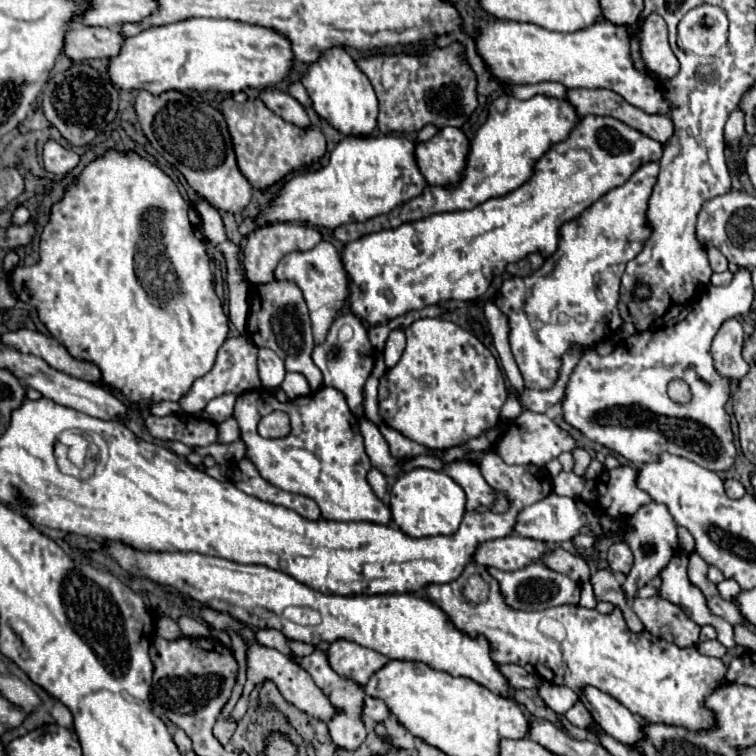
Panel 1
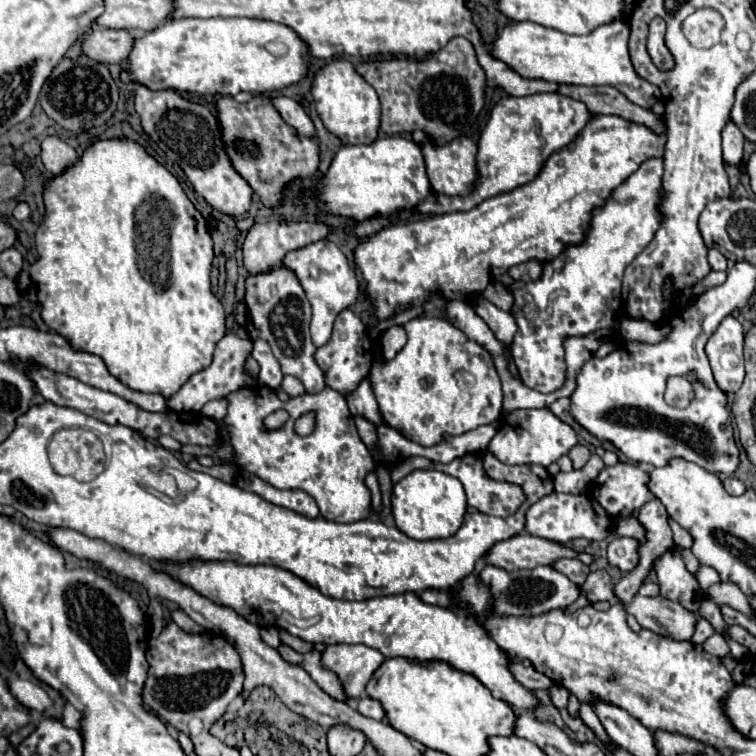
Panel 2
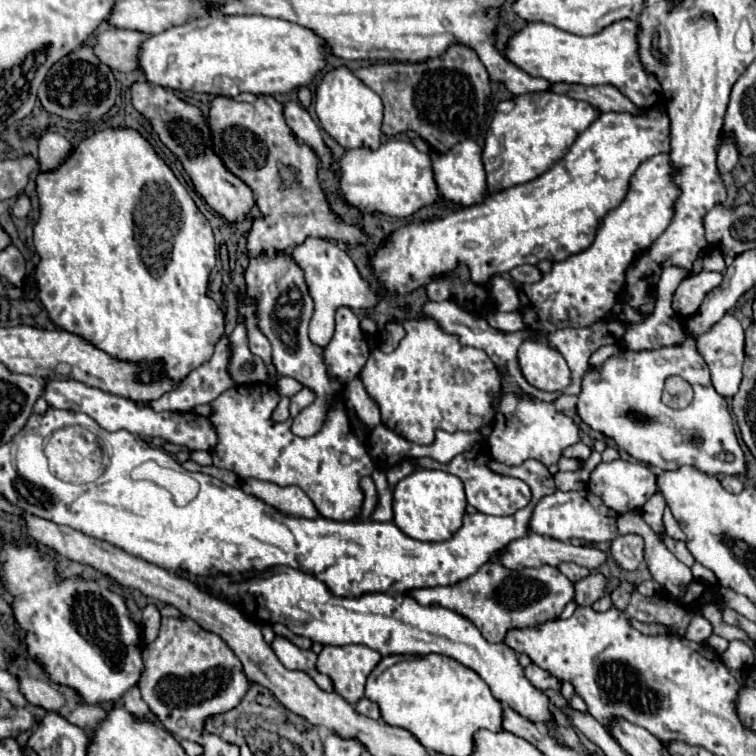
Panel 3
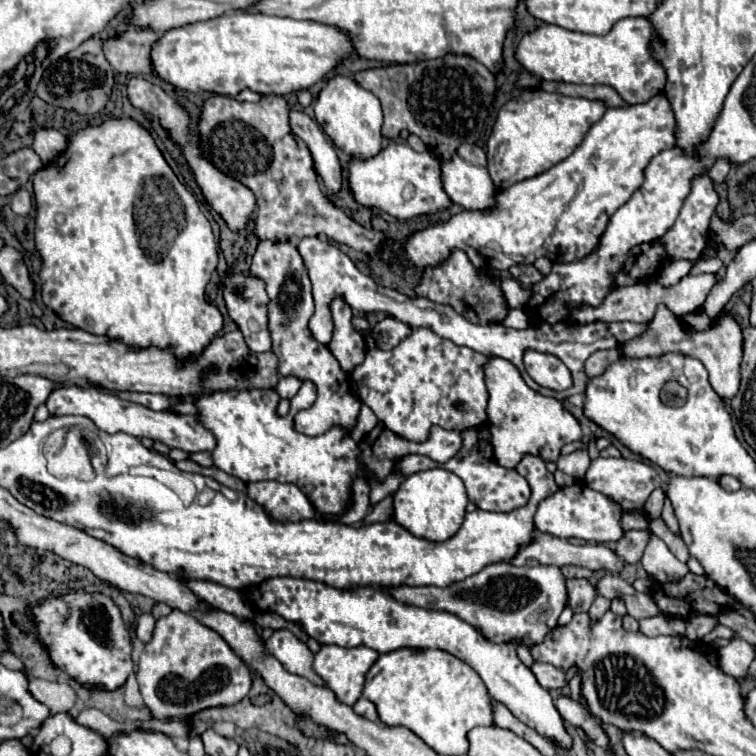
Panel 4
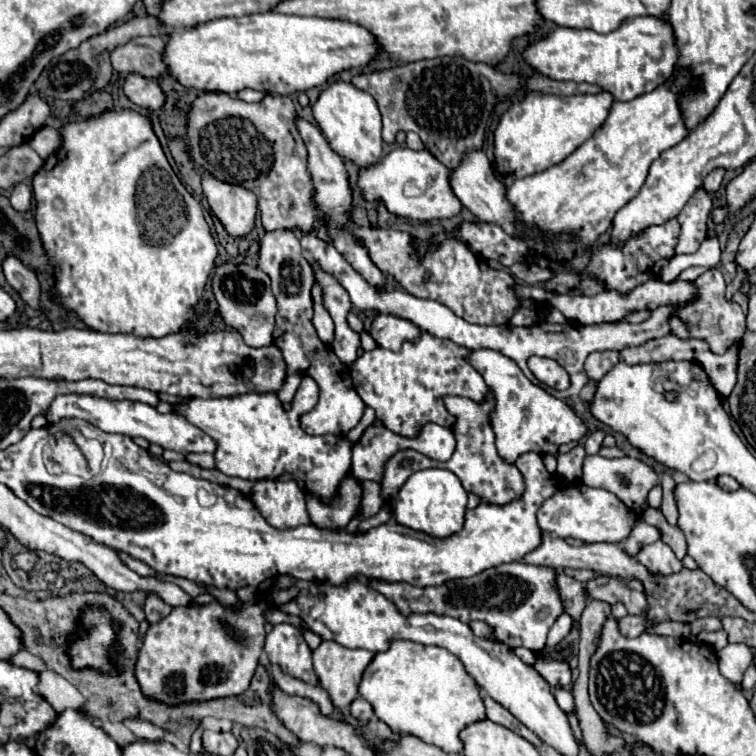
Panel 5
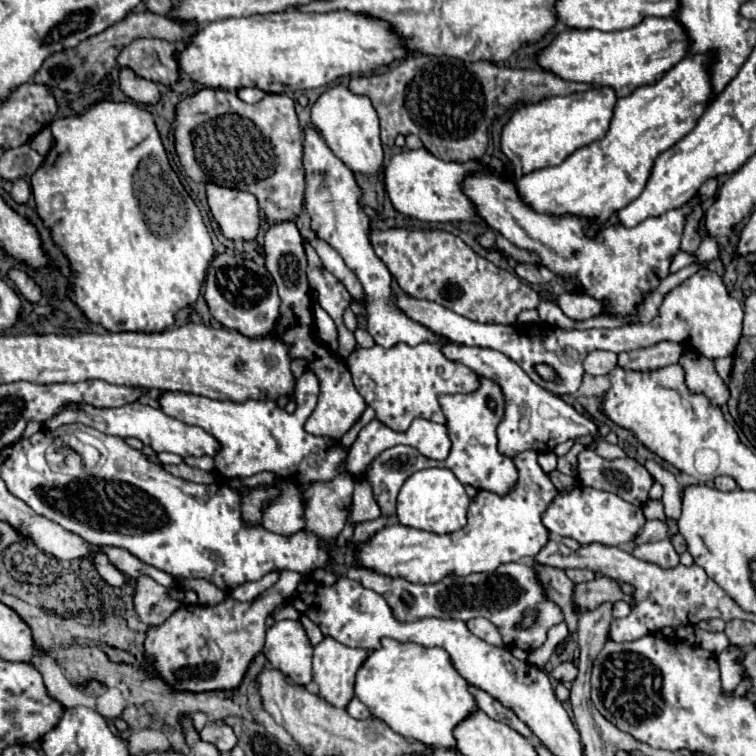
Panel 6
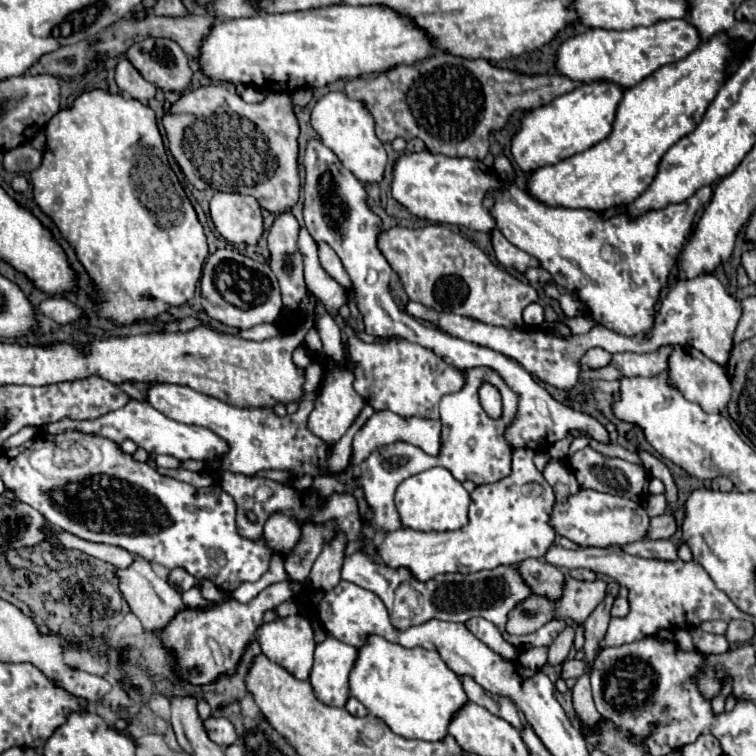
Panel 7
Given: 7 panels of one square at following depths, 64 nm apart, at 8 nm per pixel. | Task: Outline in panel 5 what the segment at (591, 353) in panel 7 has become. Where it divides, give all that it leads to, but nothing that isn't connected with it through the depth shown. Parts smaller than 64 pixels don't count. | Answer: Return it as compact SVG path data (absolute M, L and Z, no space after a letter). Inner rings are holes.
M616 351L592 352L584 363L584 370L589 379L600 380L606 372L610 372L620 362L620 354Z

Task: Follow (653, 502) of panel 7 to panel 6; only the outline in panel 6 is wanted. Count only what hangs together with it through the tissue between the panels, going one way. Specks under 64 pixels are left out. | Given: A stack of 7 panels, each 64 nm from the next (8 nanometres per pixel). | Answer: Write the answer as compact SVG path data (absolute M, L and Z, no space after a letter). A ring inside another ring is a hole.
M648 500L648 502L644 502L642 508L644 508L644 516L646 516L648 520L652 520L652 518L660 518L660 520L664 520L664 518L666 518L662 500Z

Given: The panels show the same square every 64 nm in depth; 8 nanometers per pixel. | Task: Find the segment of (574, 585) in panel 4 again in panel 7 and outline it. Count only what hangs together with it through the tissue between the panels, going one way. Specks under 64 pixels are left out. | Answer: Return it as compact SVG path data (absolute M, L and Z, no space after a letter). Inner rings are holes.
M528 558L516 564L522 580L532 592L544 592L544 596L560 596L560 584L564 584L564 574L538 558ZM570 624L566 626L566 630L554 640L554 644L550 646L548 650L548 666L556 666L556 664L562 664L568 656L570 656L570 650L572 650L572 644L574 644L574 630L570 628Z

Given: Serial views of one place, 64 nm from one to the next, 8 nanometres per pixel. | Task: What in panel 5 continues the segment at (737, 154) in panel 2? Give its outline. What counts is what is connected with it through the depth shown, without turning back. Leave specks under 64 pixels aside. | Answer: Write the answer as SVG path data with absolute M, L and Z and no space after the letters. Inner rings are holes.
M712 170L708 176L706 176L706 180L704 180L704 184L702 184L702 188L708 192L708 194L714 194L718 188L720 188L720 184L722 184L722 176L724 176L724 170Z

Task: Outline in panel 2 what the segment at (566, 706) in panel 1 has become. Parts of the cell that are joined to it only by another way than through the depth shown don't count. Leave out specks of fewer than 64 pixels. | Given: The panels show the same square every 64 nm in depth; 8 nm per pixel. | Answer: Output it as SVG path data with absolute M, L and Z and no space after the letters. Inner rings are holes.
M556 684L556 686L550 688L550 698L552 698L552 704L562 710L562 708L566 708L566 704L568 704L568 690L566 690L564 686Z

